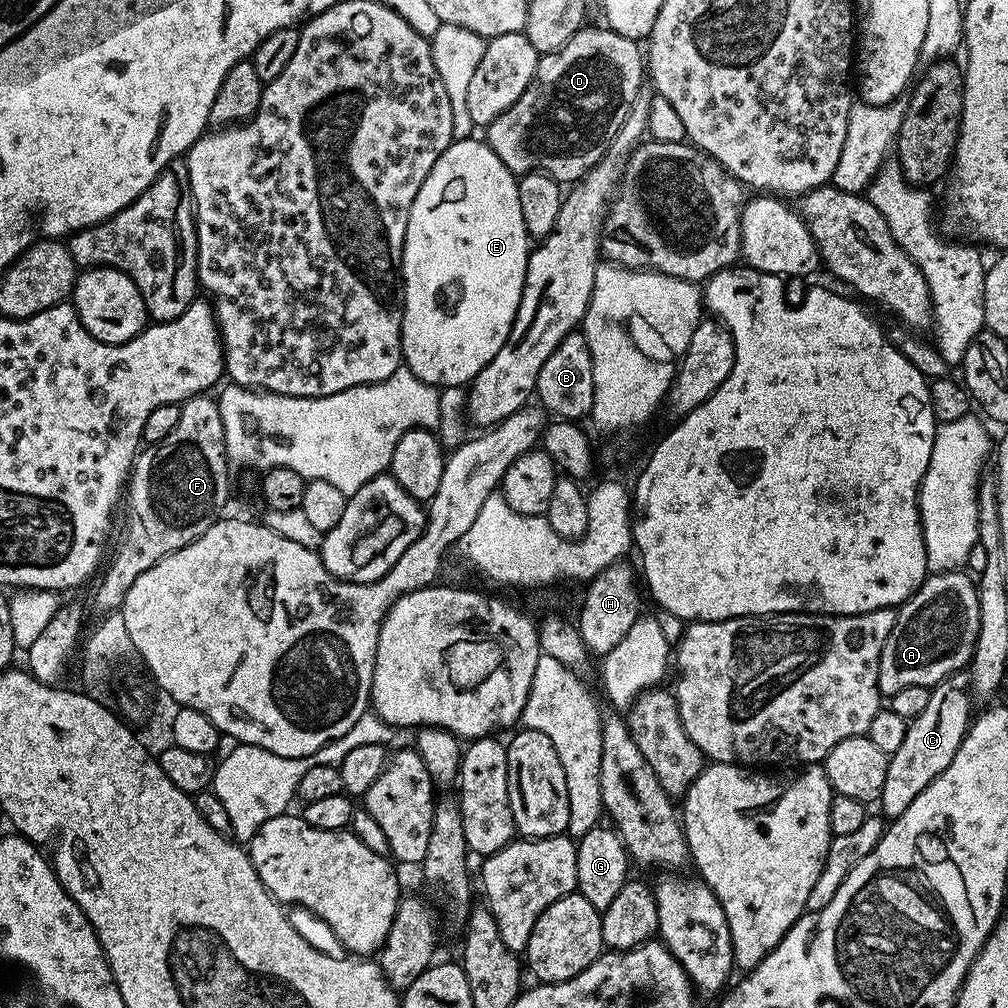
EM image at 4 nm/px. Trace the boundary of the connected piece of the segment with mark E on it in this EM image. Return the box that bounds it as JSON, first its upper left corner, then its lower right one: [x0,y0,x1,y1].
[402,139,530,390]

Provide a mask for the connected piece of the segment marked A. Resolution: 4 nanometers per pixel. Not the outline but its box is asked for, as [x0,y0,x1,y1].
[878,571,980,698]

